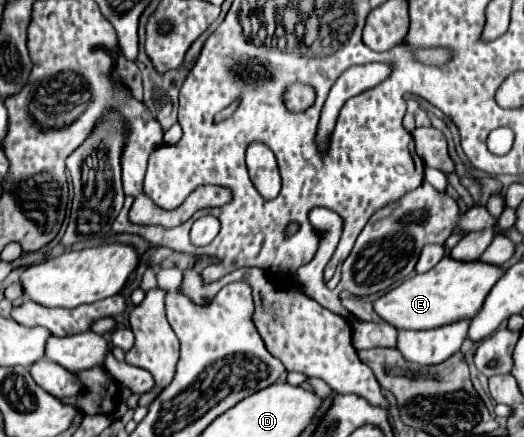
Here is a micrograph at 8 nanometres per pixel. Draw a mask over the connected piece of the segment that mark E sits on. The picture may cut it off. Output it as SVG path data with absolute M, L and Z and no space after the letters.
M451 256L441 258L441 262L425 274L415 274L405 280L401 286L393 288L385 296L381 296L373 308L375 312L393 324L395 328L405 330L433 330L461 320L473 320L481 310L489 290L497 284L497 280L505 274L505 268L487 264L481 260L461 262Z

